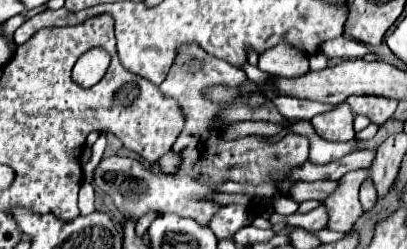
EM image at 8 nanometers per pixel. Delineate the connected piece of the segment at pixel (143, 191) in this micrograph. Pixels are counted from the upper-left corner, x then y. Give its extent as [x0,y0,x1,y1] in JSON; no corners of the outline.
[93,44,309,226]

